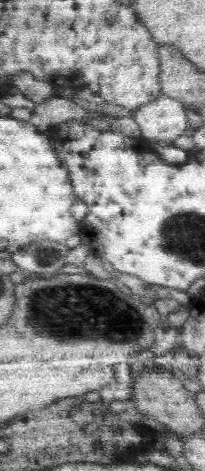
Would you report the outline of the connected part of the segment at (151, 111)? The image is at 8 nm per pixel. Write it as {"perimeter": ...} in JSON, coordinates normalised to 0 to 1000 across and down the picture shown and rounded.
{"perimeter":[[[790,202],[654,234],[649,253],[688,274],[693,295],[712,295],[722,304],[746,297],[785,301],[859,299],[878,287],[898,287],[898,278],[917,272],[907,229],[893,219]]]}

